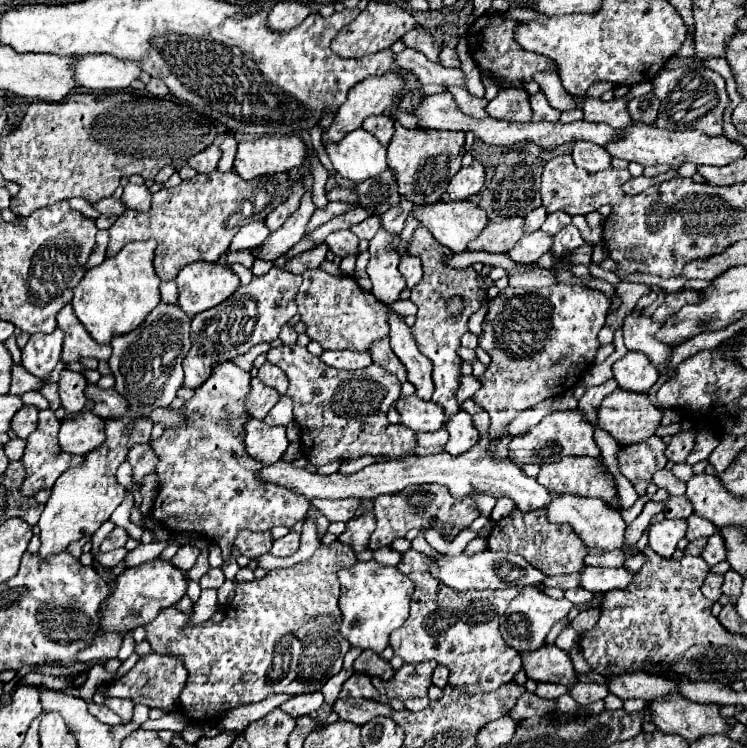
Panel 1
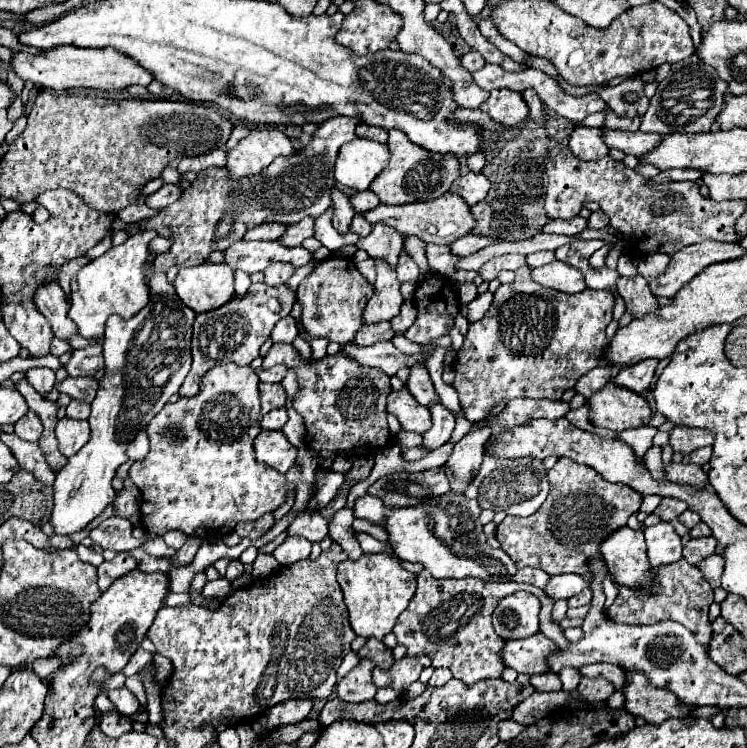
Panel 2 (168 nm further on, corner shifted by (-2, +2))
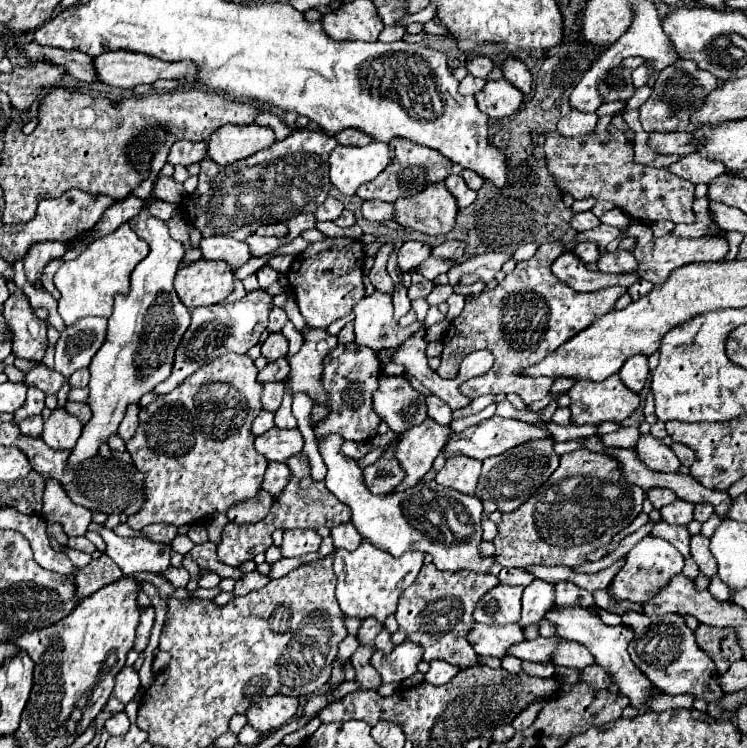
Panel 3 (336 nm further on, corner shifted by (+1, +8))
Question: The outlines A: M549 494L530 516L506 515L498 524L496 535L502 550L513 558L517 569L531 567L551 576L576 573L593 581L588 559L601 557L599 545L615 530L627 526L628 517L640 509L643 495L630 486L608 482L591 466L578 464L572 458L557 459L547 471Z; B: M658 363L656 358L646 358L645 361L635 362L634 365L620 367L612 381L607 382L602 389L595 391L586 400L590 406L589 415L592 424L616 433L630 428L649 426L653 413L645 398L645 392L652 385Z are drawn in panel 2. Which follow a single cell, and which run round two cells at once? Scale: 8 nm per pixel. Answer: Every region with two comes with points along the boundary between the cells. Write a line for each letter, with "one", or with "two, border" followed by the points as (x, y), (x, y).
A: one
B: two, border (612, 381), (617, 385), (622, 385), (627, 389), (644, 395)

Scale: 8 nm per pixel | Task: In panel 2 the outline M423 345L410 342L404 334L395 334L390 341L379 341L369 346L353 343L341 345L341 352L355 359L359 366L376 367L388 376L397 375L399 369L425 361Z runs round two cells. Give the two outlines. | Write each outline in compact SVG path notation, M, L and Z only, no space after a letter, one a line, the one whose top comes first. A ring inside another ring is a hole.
M395 334L392 336L390 341L392 341L395 348L398 348L398 350L403 352L403 354L406 353L406 355L414 355L424 351L422 347L423 345L410 342L404 334Z
M379 341L369 346L346 343L341 345L341 352L355 359L359 366L379 368L388 376L397 375L398 370L402 367L410 369L412 365L425 361L426 358L424 352L414 355L403 354L394 347L392 341Z

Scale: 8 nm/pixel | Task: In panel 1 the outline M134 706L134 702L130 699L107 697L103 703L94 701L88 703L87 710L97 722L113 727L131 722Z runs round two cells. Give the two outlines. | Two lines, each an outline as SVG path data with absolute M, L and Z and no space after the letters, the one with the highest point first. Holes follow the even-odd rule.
M107 697L103 702L112 713L117 714L123 723L129 723L133 719L134 702L130 699L122 699L121 697Z
M92 701L87 704L87 710L97 722L102 722L102 724L107 724L111 727L123 724L123 720L117 714L112 713L104 703L94 703Z

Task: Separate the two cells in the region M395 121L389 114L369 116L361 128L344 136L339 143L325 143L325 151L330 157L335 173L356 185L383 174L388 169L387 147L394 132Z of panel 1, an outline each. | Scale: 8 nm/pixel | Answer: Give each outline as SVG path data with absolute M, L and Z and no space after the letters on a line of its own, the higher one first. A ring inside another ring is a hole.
M380 114L378 116L369 116L367 120L364 120L361 128L375 136L382 146L388 147L394 132L394 124L395 121L391 120L389 114Z
M363 128L348 133L339 143L325 143L325 148L335 173L356 185L388 169L387 147Z

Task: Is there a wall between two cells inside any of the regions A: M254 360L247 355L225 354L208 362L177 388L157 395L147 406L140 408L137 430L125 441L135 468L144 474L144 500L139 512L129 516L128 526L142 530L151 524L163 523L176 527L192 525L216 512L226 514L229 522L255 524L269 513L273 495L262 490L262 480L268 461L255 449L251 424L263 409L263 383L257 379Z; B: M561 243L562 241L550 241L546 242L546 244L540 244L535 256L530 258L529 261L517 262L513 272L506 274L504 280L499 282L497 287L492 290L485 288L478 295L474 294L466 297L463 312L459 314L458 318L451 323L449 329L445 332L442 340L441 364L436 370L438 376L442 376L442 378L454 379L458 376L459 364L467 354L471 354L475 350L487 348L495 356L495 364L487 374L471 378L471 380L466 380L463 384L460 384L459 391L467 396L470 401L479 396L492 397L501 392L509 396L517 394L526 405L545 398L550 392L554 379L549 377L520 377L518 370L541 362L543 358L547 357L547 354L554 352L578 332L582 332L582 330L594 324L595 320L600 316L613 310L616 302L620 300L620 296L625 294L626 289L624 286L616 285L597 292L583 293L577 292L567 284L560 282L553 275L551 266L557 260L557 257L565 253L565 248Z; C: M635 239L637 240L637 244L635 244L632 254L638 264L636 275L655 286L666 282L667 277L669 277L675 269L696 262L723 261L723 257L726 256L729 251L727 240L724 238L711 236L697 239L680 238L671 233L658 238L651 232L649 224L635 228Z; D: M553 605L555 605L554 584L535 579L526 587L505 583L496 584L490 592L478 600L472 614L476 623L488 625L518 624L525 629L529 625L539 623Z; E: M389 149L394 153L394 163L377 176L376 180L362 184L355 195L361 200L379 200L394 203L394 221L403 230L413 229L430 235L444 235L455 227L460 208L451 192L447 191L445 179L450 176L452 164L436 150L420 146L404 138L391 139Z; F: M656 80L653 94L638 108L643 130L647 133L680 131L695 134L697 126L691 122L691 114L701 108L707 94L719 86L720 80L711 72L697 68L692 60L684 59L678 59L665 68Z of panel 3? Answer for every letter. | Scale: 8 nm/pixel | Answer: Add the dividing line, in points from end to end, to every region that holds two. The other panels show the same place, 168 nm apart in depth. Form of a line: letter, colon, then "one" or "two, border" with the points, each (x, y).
A: two, border (261, 489), (252, 498), (236, 502), (225, 513)
B: one
C: one
D: two, border (524, 587), (521, 594), (518, 623)
E: two, border (443, 183), (430, 183), (408, 197), (399, 197), (394, 203)
F: one

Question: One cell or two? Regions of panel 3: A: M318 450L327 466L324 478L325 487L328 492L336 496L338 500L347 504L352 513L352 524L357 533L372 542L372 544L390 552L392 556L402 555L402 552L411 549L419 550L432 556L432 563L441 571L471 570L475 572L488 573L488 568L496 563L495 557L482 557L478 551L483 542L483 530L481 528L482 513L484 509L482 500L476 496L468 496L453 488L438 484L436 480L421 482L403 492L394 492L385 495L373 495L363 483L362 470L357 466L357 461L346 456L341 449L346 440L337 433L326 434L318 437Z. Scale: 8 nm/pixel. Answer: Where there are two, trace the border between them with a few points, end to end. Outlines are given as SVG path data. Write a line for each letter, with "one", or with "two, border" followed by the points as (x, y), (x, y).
A: one

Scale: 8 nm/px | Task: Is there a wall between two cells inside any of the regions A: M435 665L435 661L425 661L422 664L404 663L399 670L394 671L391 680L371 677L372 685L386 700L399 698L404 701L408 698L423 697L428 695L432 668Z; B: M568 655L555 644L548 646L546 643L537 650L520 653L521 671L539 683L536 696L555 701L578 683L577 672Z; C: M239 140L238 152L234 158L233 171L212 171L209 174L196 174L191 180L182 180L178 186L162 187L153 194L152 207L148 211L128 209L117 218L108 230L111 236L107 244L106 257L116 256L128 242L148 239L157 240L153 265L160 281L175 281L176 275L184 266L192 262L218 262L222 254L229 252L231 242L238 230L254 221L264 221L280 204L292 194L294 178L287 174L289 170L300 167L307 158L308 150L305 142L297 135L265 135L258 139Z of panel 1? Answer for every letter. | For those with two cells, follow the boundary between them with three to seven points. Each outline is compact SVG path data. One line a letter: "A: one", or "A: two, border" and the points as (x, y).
A: one
B: two, border (539, 683), (561, 683), (568, 687)
C: two, border (232, 171), (247, 180), (264, 174), (286, 173)

